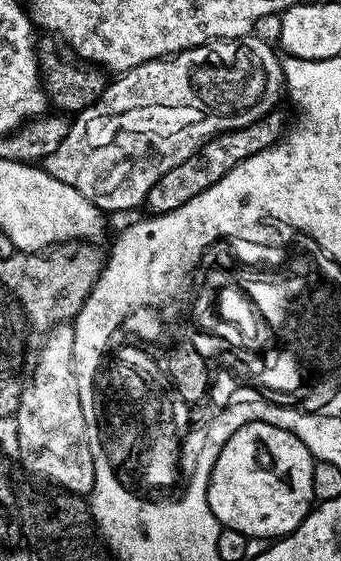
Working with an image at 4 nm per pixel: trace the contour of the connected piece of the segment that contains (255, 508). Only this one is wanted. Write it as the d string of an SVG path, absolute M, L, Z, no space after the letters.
M252 420L249 424L242 426L241 429L234 431L234 434L231 434L230 440L226 441L222 446L221 453L218 454L217 460L214 462L214 468L209 478L208 488L208 504L210 510L213 511L214 518L217 519L221 526L229 528L230 530L238 530L243 536L249 538L255 538L255 536L272 536L268 538L286 536L289 532L294 531L294 529L308 517L309 512L311 512L314 507L314 497L312 495L312 491L314 490L314 468L314 457L312 452L297 436L294 435L293 432L287 432L278 426L270 426L261 420Z

